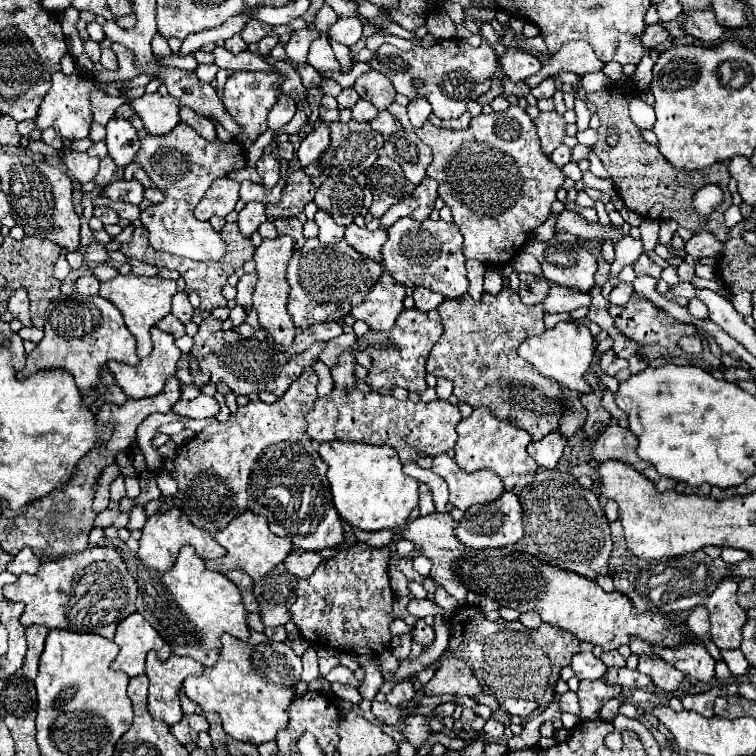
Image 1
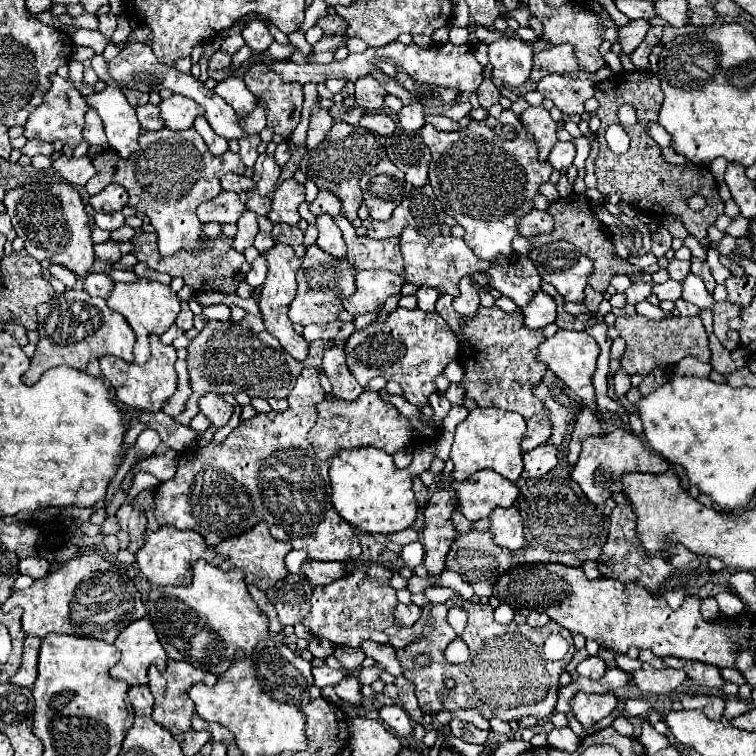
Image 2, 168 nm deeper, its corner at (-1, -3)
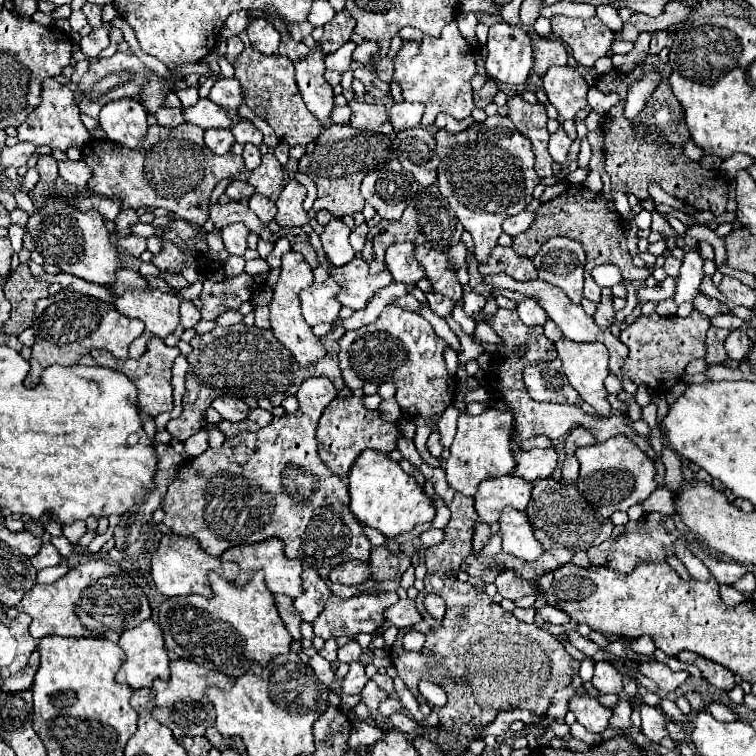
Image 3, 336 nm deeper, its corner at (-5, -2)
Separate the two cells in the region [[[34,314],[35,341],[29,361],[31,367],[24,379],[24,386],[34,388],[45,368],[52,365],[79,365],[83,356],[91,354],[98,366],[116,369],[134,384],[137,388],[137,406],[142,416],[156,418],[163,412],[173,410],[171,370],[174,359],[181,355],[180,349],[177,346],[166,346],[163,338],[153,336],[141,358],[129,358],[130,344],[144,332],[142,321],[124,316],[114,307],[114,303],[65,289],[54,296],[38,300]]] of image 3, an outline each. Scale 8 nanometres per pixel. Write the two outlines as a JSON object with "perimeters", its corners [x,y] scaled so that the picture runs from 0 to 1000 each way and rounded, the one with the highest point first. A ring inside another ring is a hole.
{"perimeters":[[[[86,382],[50,397],[45,415],[46,451],[38,478],[41,485],[30,505],[36,513],[50,508],[60,487],[104,483],[104,476],[126,462],[142,463],[152,474],[167,476],[171,474],[172,455],[188,443],[192,434],[188,425],[160,415],[151,401]]],[[[202,444],[198,447],[194,455],[194,463],[187,474],[168,474],[167,476],[161,476],[152,474],[149,468],[136,462],[126,462],[119,464],[119,468],[127,476],[130,484],[153,488],[171,500],[175,508],[177,508],[177,512],[181,513],[181,537],[188,550],[206,553],[206,550],[216,545],[229,542],[230,526],[226,508],[226,489],[230,475],[239,470],[238,462],[234,458],[220,458],[216,447]]]]}

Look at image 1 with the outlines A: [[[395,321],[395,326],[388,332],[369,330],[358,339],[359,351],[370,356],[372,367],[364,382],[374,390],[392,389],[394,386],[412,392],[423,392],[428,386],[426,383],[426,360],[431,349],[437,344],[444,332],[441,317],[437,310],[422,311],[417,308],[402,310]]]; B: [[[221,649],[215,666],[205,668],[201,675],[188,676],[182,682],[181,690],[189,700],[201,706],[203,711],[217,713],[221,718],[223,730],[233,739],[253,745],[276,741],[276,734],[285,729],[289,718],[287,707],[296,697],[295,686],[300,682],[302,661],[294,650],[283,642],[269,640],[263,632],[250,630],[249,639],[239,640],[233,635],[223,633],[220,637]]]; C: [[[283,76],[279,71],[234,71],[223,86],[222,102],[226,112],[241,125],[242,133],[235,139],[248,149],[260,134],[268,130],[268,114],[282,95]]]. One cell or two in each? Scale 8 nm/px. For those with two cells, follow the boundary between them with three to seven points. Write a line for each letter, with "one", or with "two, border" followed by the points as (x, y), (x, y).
A: one
B: one
C: one

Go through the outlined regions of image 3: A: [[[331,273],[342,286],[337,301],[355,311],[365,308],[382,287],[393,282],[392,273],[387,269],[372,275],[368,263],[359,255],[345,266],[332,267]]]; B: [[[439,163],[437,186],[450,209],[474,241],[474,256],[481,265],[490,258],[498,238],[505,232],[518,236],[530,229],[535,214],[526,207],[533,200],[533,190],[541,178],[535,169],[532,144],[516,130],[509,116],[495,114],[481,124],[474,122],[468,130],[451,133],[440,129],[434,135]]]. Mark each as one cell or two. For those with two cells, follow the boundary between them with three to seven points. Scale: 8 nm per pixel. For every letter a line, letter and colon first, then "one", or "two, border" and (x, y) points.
A: one
B: two, border (525, 210), (510, 215), (501, 224), (503, 231)

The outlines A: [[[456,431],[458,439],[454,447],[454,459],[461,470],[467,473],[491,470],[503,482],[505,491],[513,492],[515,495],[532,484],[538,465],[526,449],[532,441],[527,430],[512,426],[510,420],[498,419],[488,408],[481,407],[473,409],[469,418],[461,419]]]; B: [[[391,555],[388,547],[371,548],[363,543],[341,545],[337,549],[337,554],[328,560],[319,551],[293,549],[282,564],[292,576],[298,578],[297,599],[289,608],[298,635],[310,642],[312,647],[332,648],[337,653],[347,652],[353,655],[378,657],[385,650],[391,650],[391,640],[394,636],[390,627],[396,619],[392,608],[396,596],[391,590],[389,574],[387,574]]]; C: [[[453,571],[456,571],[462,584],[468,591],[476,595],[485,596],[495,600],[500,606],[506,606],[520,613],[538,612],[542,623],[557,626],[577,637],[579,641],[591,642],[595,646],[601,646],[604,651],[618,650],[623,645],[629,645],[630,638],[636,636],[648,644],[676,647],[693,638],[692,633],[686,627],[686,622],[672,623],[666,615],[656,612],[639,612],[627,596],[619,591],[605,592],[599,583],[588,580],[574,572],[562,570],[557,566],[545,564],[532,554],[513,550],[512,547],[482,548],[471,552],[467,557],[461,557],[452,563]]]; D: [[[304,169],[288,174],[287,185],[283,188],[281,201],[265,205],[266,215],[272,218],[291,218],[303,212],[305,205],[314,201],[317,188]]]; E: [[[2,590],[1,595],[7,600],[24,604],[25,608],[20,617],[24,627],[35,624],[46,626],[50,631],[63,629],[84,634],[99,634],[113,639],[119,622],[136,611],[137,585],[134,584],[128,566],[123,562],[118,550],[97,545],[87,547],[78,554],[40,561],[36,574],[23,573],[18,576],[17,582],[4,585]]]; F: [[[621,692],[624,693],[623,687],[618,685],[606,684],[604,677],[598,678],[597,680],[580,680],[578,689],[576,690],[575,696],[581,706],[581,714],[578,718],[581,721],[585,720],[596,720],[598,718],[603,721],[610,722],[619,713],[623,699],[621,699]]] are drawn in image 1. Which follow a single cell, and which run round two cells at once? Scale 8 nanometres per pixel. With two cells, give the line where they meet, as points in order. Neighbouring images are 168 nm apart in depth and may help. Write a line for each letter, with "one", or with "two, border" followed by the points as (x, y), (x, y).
A: one
B: two, border (326, 559), (307, 577), (298, 579)
C: one
D: one
E: one
F: two, border (620, 698), (615, 696), (609, 699), (598, 710), (599, 717)

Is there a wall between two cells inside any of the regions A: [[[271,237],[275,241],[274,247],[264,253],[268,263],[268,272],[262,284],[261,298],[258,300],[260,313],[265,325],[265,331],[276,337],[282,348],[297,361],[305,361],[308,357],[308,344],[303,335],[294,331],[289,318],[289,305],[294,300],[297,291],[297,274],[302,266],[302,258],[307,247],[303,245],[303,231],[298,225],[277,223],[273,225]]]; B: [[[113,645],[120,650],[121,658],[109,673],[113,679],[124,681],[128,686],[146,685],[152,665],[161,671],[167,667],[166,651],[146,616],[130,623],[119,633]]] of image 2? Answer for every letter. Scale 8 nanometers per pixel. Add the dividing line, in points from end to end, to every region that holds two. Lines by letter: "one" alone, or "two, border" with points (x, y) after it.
A: two, border (275, 244), (278, 242), (289, 244), (301, 260)
B: one

